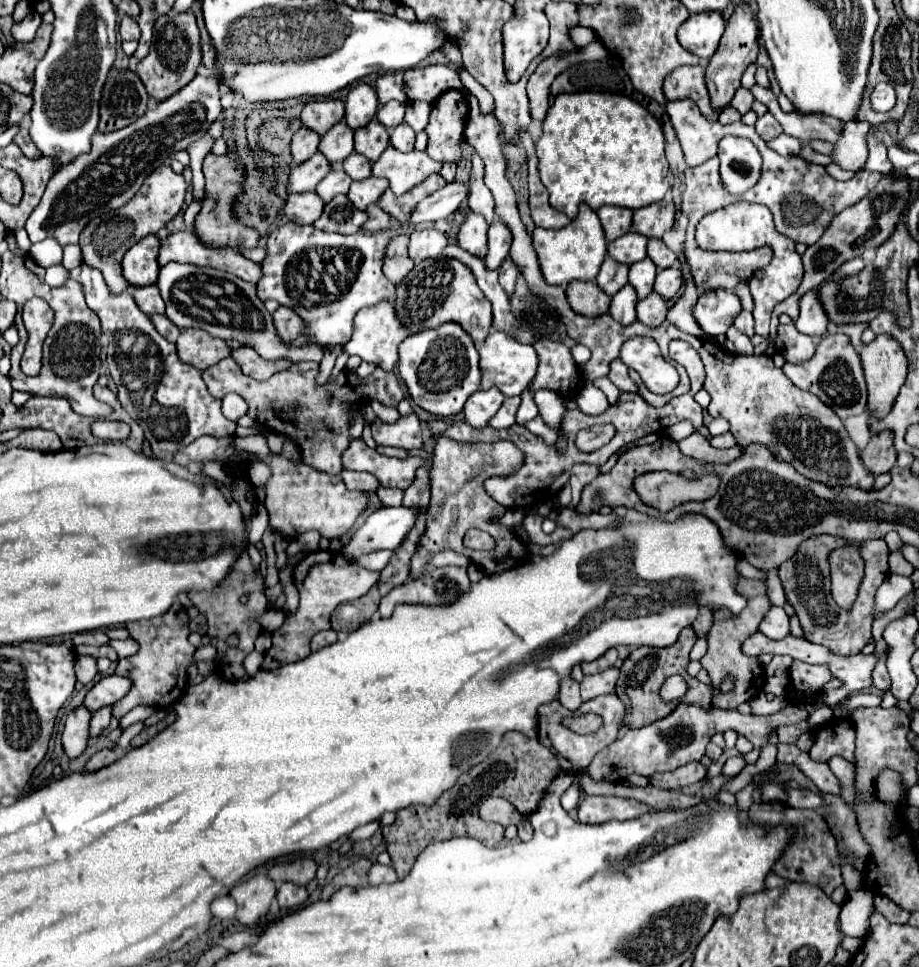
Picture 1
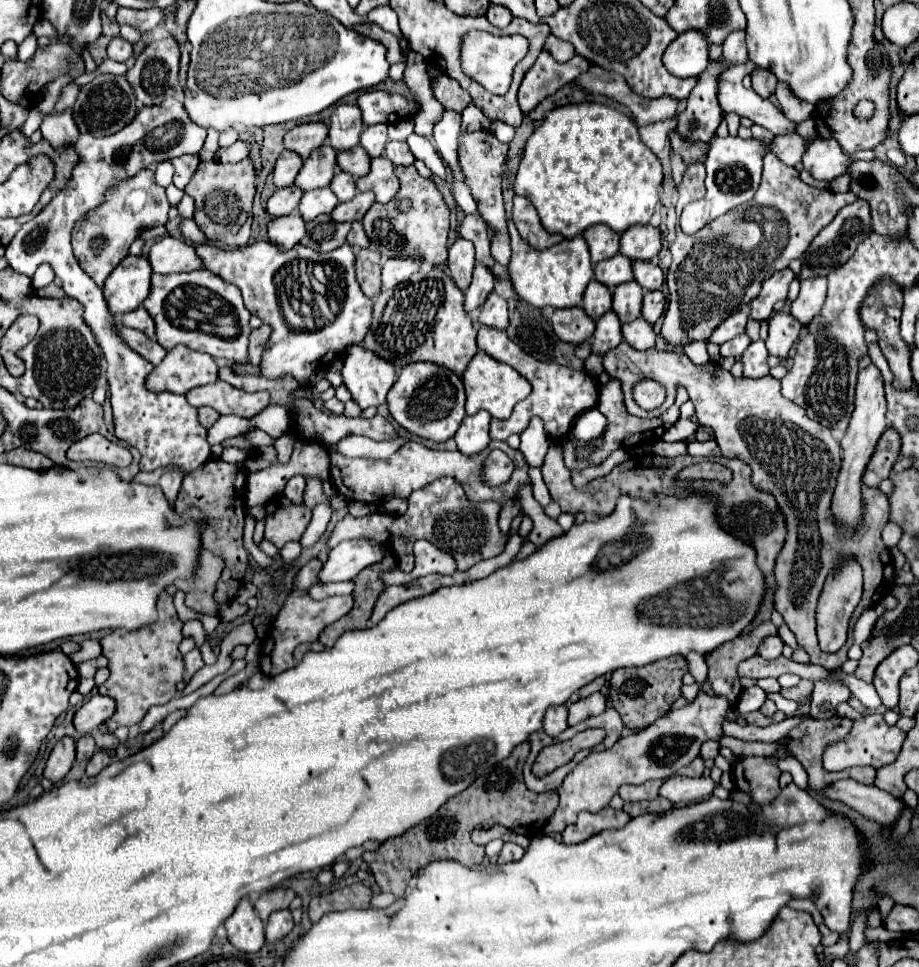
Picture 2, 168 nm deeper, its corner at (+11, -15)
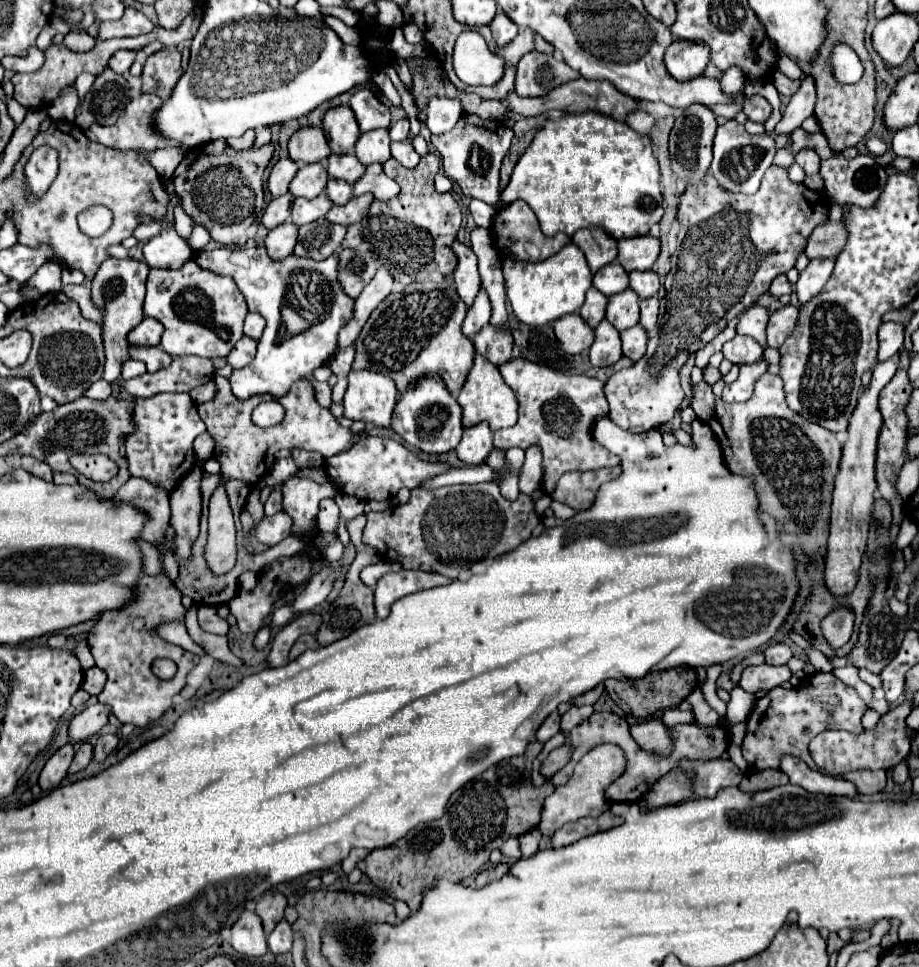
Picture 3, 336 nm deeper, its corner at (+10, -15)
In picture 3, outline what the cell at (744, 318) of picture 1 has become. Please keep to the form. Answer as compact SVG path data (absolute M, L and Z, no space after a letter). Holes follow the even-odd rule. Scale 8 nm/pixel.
M735 336L723 346L723 354L727 360L733 364L745 364L745 362L755 362L761 356L761 346L749 338L749 336Z

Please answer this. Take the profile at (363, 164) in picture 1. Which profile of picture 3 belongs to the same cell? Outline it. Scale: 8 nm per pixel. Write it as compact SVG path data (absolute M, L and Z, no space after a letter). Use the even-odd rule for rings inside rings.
M329 178L327 188L325 188L325 194L329 196L329 200L331 200L333 204L347 204L347 202L353 198L353 188L351 188L351 184L347 184L345 180Z

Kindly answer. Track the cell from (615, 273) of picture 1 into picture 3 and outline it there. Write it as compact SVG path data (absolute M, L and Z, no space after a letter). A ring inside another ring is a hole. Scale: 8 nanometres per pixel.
M589 288L585 304L581 306L581 316L583 320L595 328L603 318L605 318L605 308L607 308L607 296L599 292L597 288Z

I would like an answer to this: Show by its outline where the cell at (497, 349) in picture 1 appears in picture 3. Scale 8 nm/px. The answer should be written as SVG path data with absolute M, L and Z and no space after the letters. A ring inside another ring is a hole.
M481 354L475 356L475 364L467 374L467 380L465 380L463 388L461 388L461 394L459 394L457 402L463 408L463 426L475 426L477 422L487 420L491 430L499 430L499 428L509 428L509 426L513 426L517 422L517 404L519 404L517 394L503 380L497 366L493 366ZM469 400L475 400L475 402L469 402Z

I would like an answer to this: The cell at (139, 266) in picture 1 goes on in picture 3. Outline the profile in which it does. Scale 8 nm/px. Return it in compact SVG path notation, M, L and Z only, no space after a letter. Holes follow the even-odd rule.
M111 258L101 264L97 276L93 278L91 294L93 304L103 312L103 344L105 344L105 374L107 382L115 382L121 374L121 364L129 358L127 354L127 332L135 328L137 322L143 320L143 298L145 298L145 282L147 282L149 266L145 262L137 262L133 258L119 260Z

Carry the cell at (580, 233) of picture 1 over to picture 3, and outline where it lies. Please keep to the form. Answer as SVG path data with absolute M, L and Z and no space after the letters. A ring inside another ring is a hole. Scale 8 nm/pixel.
M573 242L565 244L557 254L543 262L519 262L505 258L503 276L507 286L507 298L515 316L531 326L549 324L565 314L577 312L585 302L585 292L593 286L593 274L589 270L585 254Z

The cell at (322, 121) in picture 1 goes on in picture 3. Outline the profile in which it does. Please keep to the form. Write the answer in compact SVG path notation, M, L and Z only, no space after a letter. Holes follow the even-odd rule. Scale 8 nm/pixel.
M303 126L289 138L289 158L299 164L323 162L331 154L323 128Z

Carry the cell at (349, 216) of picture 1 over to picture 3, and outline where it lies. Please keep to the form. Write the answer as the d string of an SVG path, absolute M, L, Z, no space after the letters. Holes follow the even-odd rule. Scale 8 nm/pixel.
M321 218L311 224L299 228L299 238L293 254L307 256L313 260L321 260L331 256L339 250L347 228L341 224L331 224L329 220Z

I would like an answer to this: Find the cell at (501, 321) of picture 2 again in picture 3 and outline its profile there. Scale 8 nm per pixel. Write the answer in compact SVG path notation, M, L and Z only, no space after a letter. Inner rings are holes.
M483 326L473 338L475 350L481 356L487 356L495 366L503 364L511 358L513 352L513 336L509 326Z

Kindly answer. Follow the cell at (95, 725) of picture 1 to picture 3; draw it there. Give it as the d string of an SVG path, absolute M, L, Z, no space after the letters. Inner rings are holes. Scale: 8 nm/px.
M83 742L79 746L79 750L75 752L75 758L73 758L73 764L71 764L71 772L79 772L83 770L93 758L93 746L89 742Z

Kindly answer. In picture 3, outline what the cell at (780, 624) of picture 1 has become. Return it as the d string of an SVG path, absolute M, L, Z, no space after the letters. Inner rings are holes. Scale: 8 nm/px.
M771 644L771 646L767 646L765 648L765 662L769 662L769 664L775 664L775 666L781 666L781 664L787 664L789 662L789 658L793 656L791 654L791 648L787 646L787 644Z

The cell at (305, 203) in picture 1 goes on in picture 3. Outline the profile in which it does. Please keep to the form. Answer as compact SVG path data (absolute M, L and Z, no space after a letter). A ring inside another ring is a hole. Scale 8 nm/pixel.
M285 222L285 224L269 230L269 234L265 238L267 254L275 260L289 256L297 244L297 230L299 228L293 222Z

